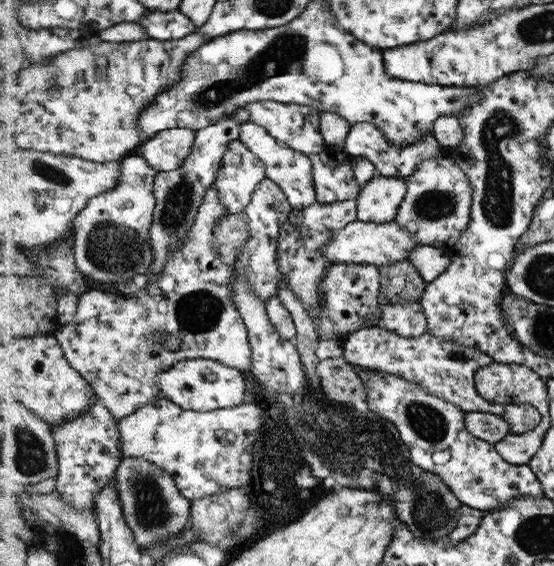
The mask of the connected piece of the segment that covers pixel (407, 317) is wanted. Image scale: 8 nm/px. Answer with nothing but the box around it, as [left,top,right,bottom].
[383,301,428,337]

